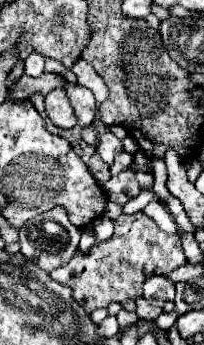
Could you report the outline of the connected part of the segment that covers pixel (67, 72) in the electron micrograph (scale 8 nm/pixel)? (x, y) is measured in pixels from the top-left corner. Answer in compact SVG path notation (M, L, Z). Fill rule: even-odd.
M46 59L45 72L61 74L67 81L71 82L72 84L77 83L77 79L74 77L74 74L71 72L71 70L66 68L61 62L55 59Z

